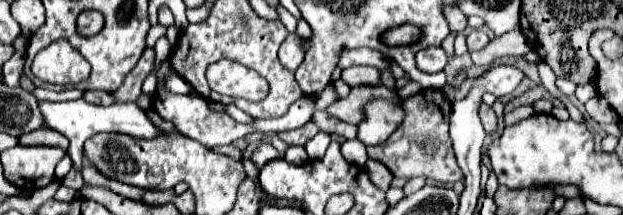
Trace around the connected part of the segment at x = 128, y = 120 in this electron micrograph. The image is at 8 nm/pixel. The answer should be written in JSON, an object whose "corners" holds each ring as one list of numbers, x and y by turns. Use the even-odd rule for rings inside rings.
{"corners":[[77,99,77,101,63,101,63,103,49,103,49,101,41,101,41,113,45,115,45,121,51,129,63,133,71,145,69,145,69,153,73,159,73,167,81,171,83,168,83,143,93,137,99,131,117,131,117,133,127,133,133,135,137,139,151,139,153,135,159,135,159,129,149,121,149,117,143,113,143,109,139,109,135,103,125,103,125,101,117,101,109,107,101,107,101,105,93,105,87,103,85,99]]}

